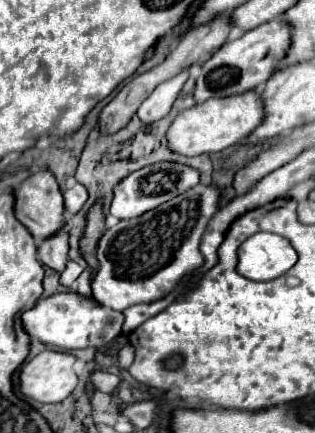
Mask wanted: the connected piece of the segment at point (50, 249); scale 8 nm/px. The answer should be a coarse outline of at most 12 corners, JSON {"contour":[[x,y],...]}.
{"contour":[[68,226],[40,242],[40,262],[62,272]]}

